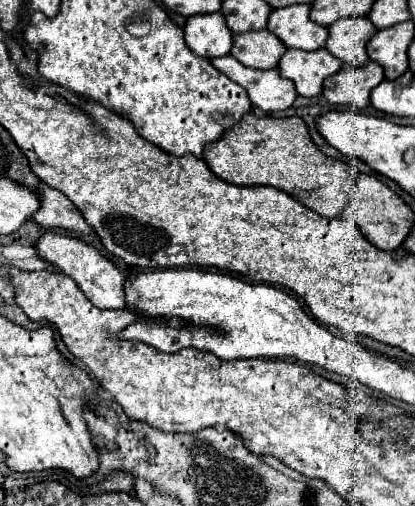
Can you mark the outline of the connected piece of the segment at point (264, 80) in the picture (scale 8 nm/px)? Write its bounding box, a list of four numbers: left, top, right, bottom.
[211,57,297,113]

